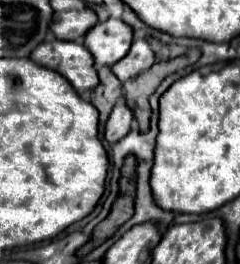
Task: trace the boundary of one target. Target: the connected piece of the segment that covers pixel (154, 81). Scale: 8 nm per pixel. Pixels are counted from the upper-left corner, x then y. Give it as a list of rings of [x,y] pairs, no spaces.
[[[193,49],[181,57],[175,57],[175,59],[169,59],[169,61],[161,61],[161,63],[155,63],[151,69],[147,69],[145,73],[141,73],[139,77],[135,79],[129,79],[125,85],[123,85],[123,95],[125,95],[125,101],[127,105],[131,107],[131,111],[135,113],[135,119],[137,119],[137,125],[141,131],[147,131],[149,129],[149,123],[151,123],[151,107],[149,107],[149,97],[155,93],[155,89],[159,87],[159,83],[175,73],[175,71],[181,71],[183,67],[187,65],[193,65],[195,61],[199,59],[199,51]]]

